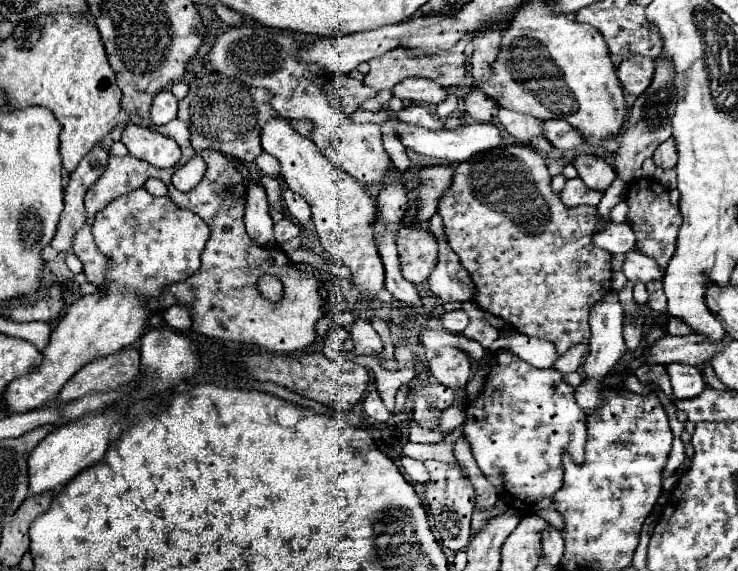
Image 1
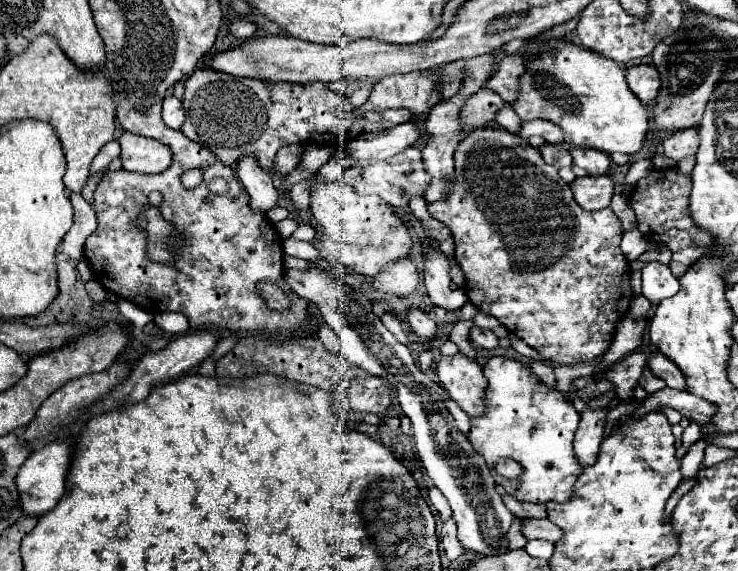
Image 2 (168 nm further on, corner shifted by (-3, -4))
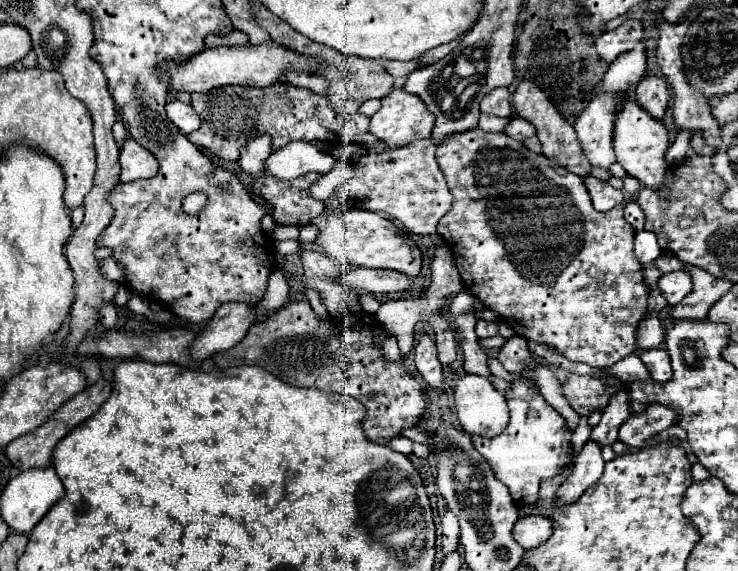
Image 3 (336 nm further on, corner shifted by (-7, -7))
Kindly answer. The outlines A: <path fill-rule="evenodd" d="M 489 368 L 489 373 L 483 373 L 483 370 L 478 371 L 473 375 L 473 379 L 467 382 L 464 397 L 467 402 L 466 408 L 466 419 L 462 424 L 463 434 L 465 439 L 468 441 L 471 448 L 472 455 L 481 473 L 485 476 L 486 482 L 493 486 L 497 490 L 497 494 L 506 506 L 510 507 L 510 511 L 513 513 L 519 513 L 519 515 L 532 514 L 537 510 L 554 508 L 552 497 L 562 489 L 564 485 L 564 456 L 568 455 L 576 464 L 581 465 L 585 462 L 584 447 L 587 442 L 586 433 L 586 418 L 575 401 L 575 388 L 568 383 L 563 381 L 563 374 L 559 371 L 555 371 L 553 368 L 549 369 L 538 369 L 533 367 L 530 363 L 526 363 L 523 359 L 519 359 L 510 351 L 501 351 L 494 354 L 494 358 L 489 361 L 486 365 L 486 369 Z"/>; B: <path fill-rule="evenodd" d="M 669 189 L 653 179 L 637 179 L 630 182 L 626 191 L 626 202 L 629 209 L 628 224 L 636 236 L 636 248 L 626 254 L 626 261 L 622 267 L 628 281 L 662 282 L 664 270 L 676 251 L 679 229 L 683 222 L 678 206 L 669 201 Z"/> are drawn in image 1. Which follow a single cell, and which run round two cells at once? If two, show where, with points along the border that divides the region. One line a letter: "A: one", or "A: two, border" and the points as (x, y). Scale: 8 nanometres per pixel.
A: one
B: two, border (635, 249), (650, 256), (664, 269)

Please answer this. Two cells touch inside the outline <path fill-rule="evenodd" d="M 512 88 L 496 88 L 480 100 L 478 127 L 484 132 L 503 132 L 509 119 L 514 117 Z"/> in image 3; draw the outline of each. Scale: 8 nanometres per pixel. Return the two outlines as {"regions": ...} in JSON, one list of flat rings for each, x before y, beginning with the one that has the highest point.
{"regions":[[[496,88,492,93,480,100,481,113,492,114,505,119,514,117,513,102,511,102,512,88]],[[480,113,478,127,484,132,503,132,509,119,494,116,492,114]]]}

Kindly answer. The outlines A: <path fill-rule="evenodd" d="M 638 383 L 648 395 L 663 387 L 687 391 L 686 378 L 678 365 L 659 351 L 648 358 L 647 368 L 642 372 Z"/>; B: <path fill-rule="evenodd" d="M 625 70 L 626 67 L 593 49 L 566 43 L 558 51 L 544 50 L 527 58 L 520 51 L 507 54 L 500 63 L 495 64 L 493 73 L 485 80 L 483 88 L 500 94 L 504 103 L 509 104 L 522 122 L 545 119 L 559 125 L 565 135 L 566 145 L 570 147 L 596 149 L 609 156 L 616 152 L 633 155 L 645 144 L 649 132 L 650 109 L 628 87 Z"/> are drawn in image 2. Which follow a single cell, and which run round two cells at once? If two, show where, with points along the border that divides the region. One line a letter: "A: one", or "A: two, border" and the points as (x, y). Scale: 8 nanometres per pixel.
A: two, border (646, 368), (649, 368), (667, 386)
B: two, border (524, 57), (522, 59), (524, 70), (518, 78), (515, 99), (508, 103)

